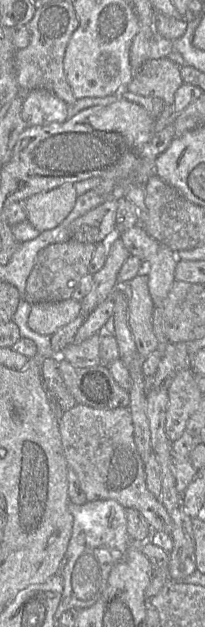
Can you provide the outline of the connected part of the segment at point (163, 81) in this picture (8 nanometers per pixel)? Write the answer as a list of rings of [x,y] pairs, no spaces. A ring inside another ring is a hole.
[[[149,58],[134,73],[126,88],[137,95],[162,99],[169,110],[174,104],[176,91],[183,83],[181,67],[178,64],[167,58]]]

